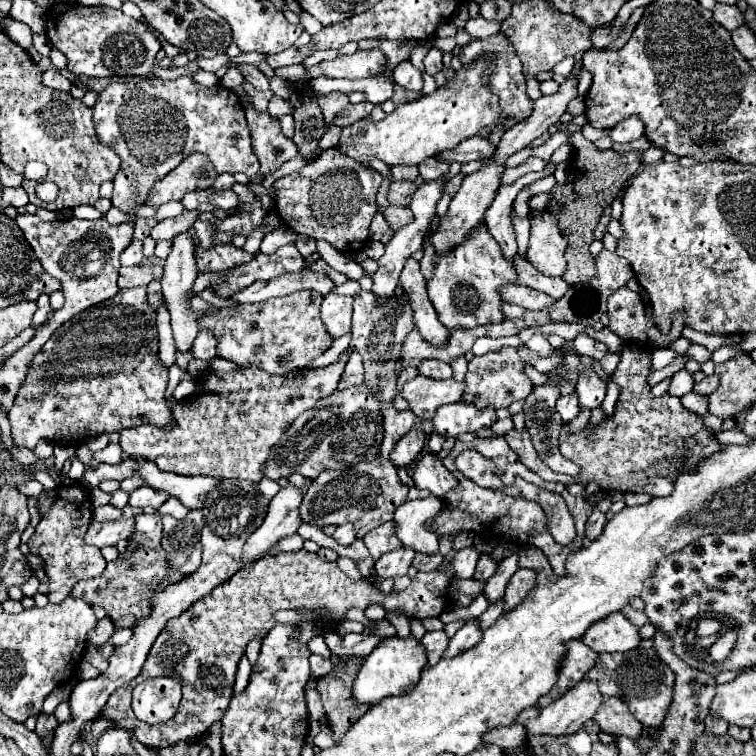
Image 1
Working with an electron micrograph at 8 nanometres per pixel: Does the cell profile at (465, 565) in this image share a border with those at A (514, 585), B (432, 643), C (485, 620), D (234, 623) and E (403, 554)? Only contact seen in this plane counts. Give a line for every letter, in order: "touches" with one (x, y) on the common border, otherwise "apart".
A: apart
B: apart
C: apart
D: touches (452, 569)
E: apart

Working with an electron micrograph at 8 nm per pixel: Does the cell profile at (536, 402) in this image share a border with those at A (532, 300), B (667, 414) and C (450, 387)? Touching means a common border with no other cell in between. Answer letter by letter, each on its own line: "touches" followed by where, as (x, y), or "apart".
A: apart
B: touches (546, 464)
C: apart

